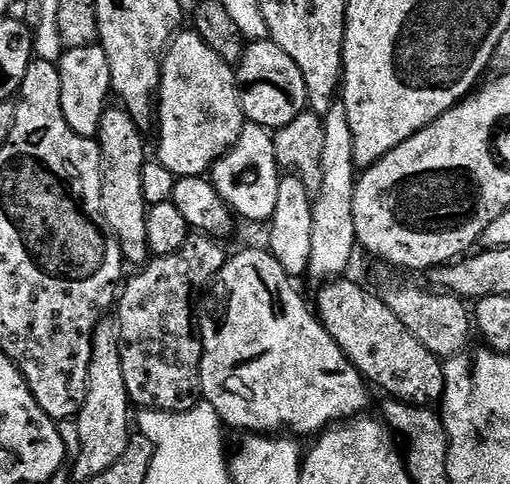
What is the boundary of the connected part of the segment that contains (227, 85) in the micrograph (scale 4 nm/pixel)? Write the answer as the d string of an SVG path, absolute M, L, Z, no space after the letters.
M193 31L175 33L166 48L156 98L156 160L168 167L174 177L209 174L236 139L240 139L244 118L235 70L235 66L220 59L220 55Z

